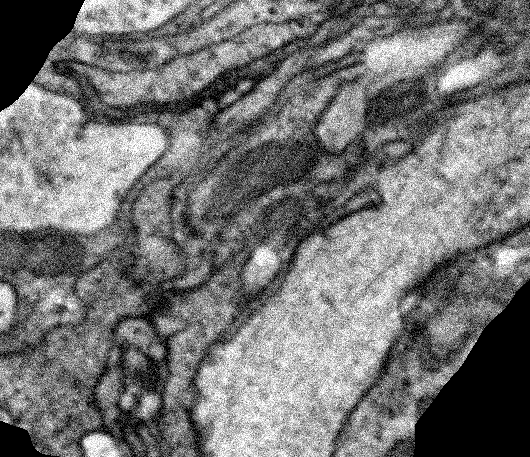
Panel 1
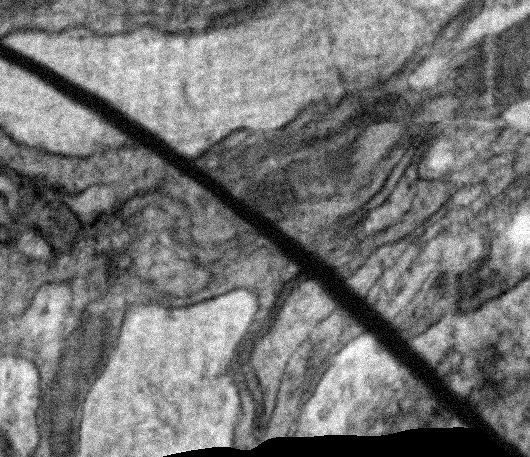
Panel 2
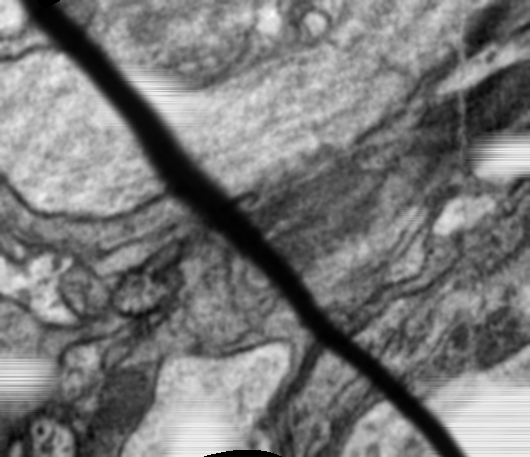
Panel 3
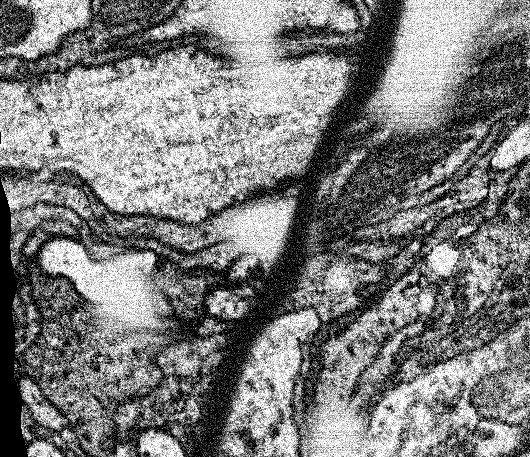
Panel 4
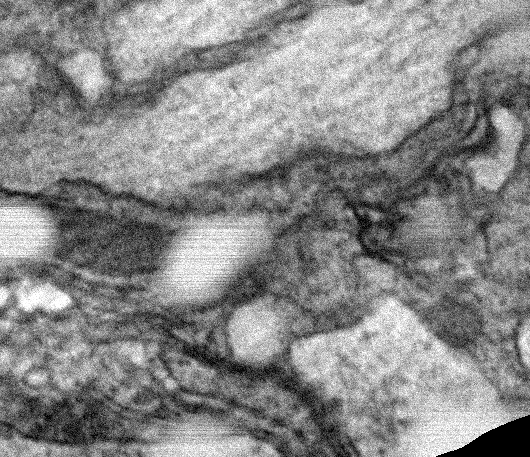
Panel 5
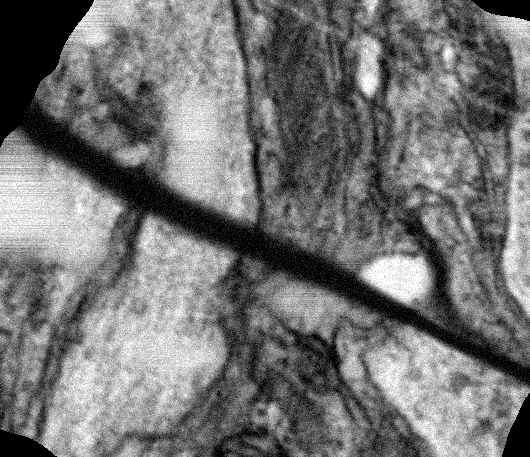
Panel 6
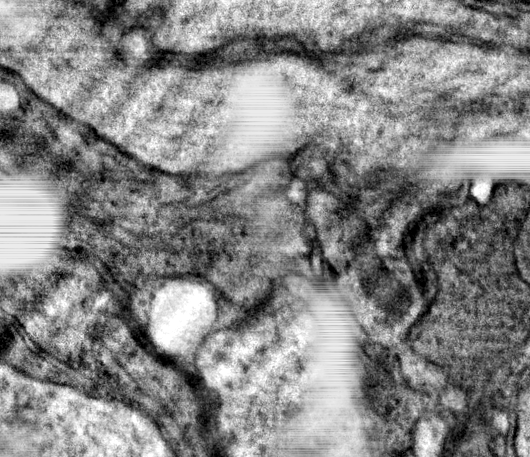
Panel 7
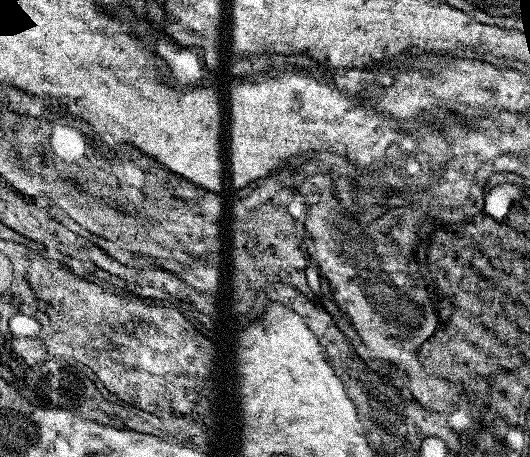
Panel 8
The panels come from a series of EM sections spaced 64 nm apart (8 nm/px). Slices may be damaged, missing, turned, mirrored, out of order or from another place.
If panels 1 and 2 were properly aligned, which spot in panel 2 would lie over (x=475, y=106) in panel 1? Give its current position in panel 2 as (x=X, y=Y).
(x=410, y=44)

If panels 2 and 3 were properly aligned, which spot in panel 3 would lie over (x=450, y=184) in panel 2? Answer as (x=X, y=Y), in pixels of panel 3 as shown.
(x=463, y=242)

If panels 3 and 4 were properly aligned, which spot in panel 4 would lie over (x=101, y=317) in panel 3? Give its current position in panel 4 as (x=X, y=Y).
(x=190, y=319)

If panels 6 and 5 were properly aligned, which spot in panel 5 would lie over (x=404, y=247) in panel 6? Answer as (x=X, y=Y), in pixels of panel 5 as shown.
(x=221, y=344)

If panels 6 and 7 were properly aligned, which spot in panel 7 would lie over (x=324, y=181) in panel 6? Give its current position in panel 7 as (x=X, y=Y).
(x=103, y=214)

